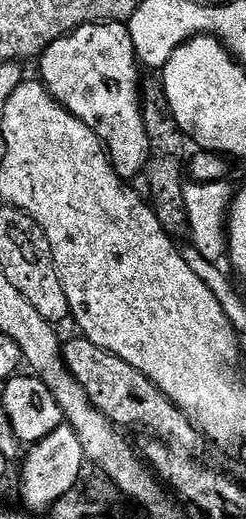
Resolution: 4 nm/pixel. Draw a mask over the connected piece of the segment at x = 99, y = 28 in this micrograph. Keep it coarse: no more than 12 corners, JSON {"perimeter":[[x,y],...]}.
{"perimeter":[[89,23],[39,56],[40,82],[145,170],[139,64],[125,23]]}

